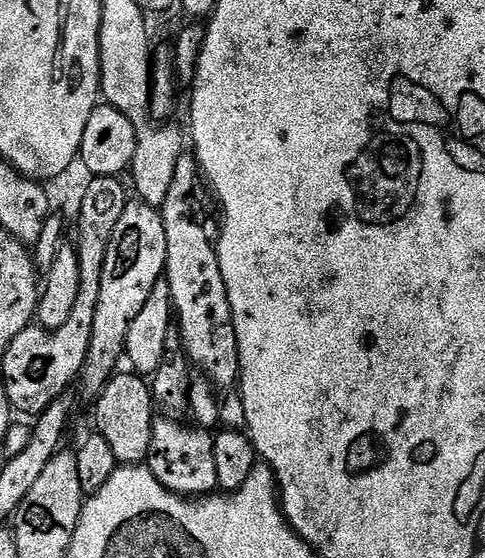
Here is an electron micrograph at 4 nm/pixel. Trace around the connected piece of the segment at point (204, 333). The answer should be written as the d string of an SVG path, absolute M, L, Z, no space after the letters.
M196 157L179 159L171 190L159 213L167 232L167 264L163 278L171 288L175 324L181 330L185 354L218 391L232 391L238 385L241 365L231 300L227 300L223 272L219 272L219 210Z

